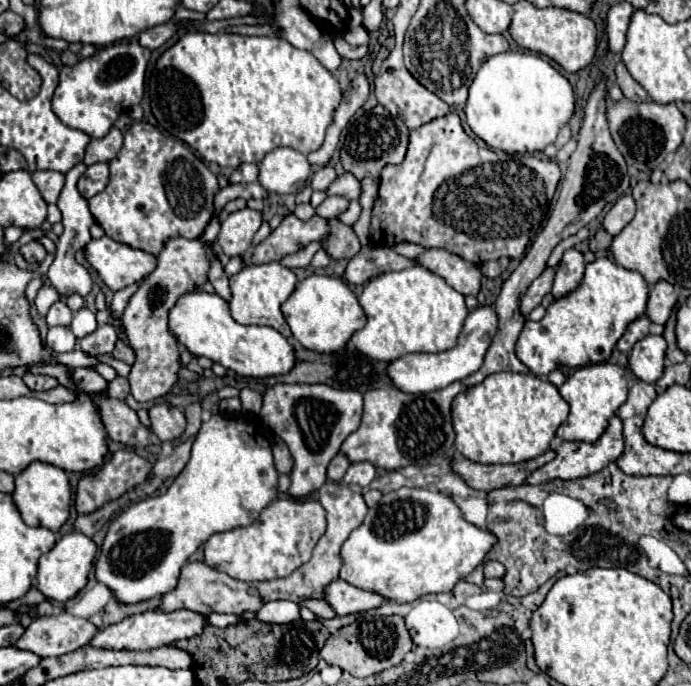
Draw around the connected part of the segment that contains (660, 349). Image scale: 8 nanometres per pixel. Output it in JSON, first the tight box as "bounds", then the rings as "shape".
{"bounds":[630,336,666,382],"shape":[[[646,336],[630,350],[630,370],[644,382],[656,382],[664,372],[666,342],[662,336]]]}

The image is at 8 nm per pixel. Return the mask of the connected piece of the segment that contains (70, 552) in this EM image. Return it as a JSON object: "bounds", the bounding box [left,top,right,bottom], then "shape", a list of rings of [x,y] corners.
{"bounds":[36,532,96,602],"shape":[[[70,532],[66,536],[62,536],[56,546],[40,556],[38,562],[38,576],[36,576],[36,588],[48,598],[48,600],[58,600],[58,602],[66,602],[70,598],[74,598],[78,594],[78,590],[82,590],[86,586],[88,580],[88,572],[92,568],[96,556],[96,544],[80,534],[80,532]]]}

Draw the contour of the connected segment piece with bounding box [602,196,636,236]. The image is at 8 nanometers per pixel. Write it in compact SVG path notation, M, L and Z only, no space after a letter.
M622 196L612 208L610 212L604 216L604 230L612 236L616 236L632 218L634 218L634 212L636 212L636 206L634 206L634 200L632 196Z

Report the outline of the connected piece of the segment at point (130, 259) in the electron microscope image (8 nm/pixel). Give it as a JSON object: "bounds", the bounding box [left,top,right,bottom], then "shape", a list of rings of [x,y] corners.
{"bounds":[86,236,158,292],"shape":[[[110,236],[92,240],[86,246],[86,258],[114,292],[148,276],[158,262],[156,254],[116,242]]]}

